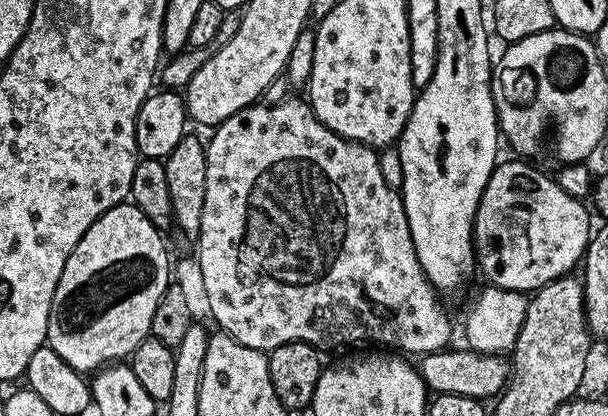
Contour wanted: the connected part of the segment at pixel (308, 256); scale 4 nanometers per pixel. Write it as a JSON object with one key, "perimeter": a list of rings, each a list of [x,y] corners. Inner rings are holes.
{"perimeter":[[[294,96],[287,97],[285,101],[274,105],[255,104],[246,106],[240,112],[236,112],[232,116],[228,116],[228,120],[221,122],[219,126],[213,127],[211,138],[206,142],[206,159],[208,160],[208,185],[204,191],[204,216],[200,216],[200,232],[196,239],[198,252],[196,259],[200,264],[201,275],[204,276],[205,291],[208,292],[208,303],[210,307],[211,319],[218,321],[217,329],[221,333],[230,335],[240,344],[244,344],[253,350],[269,352],[275,350],[280,344],[288,344],[289,342],[308,342],[315,348],[323,348],[322,346],[354,346],[357,342],[379,342],[379,347],[393,348],[395,351],[401,352],[403,355],[423,356],[438,351],[443,351],[451,345],[450,342],[450,318],[446,315],[446,310],[442,307],[439,291],[435,290],[432,283],[428,280],[428,276],[424,272],[424,268],[420,268],[420,260],[416,256],[416,248],[412,244],[412,232],[408,228],[408,216],[404,212],[404,204],[402,203],[402,195],[395,187],[388,184],[388,180],[384,180],[384,172],[380,172],[380,160],[378,159],[379,151],[372,146],[366,146],[362,142],[348,142],[345,138],[339,136],[336,132],[332,132],[326,125],[314,114],[314,109],[310,106],[309,101],[302,100],[297,102]]]}

